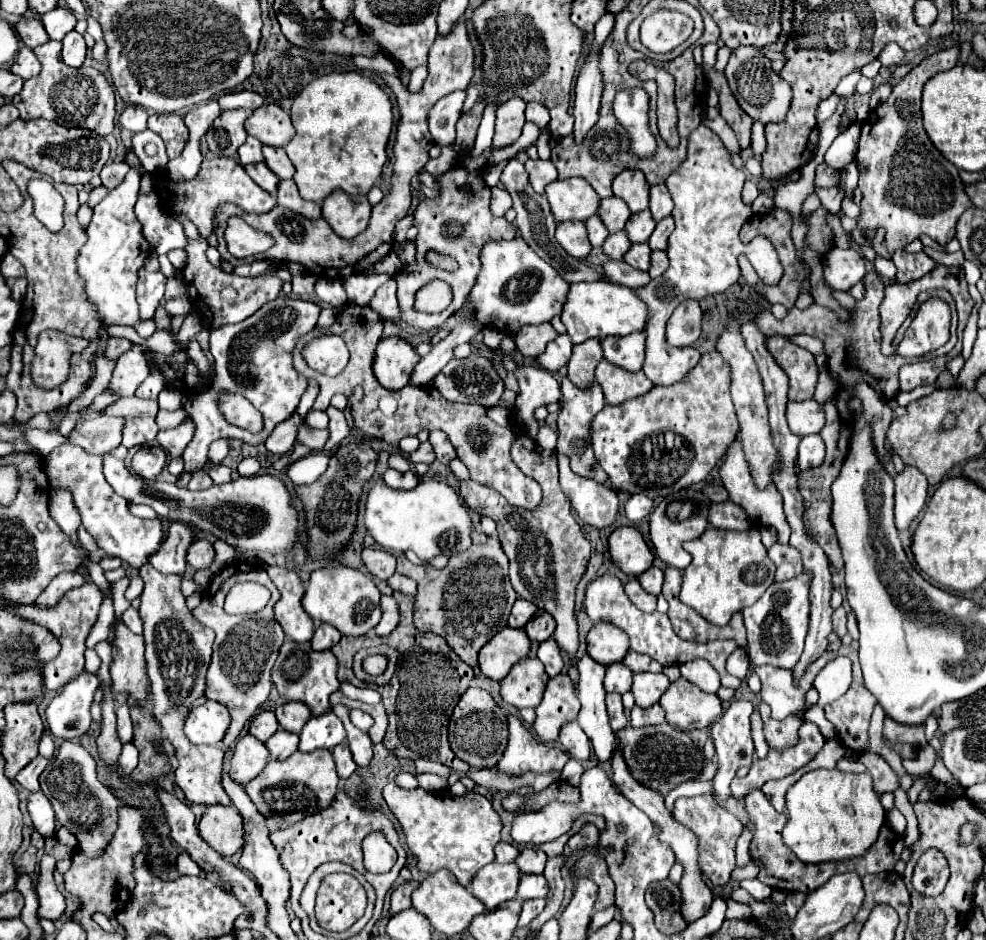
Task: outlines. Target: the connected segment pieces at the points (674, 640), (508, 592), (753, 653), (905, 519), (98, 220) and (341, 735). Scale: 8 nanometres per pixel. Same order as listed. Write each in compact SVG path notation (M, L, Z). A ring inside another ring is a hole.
M603 573L601 577L597 577L589 587L587 587L587 593L585 593L585 607L587 607L587 615L589 619L595 623L595 621L609 621L617 627L621 627L627 635L629 635L629 641L631 641L631 651L635 653L645 653L649 657L653 657L655 661L659 661L661 665L681 665L681 663L687 663L687 661L693 661L693 659L707 659L721 675L723 675L723 685L725 687L733 687L737 689L739 685L735 681L729 681L729 675L725 673L725 659L737 649L737 643L731 641L731 639L725 639L725 641L707 641L707 643L695 643L695 641L683 641L681 637L675 635L673 627L671 627L671 621L667 615L661 615L661 613L653 613L653 615L647 615L643 611L639 611L629 599L627 599L627 593L623 591L623 583L611 575L611 573Z
M473 531L473 545L461 555L453 555L445 569L413 565L405 555L397 557L397 573L417 581L415 625L421 631L439 633L449 647L471 667L477 665L479 649L501 629L507 627L509 611L517 599L509 583L509 561L497 537Z
M801 573L795 579L773 583L757 599L757 603L741 611L745 617L745 627L747 627L745 651L753 665L775 665L775 667L785 667L785 669L795 667L795 663L799 661L799 655L803 653L803 641L805 641L807 621L809 621L807 589L809 589L809 575ZM779 619L783 619L781 629L785 631L785 635L779 635Z
M905 467L905 471L895 477L895 525L899 531L905 531L921 513L925 499L927 479L915 467Z
M131 169L125 181L93 207L93 217L87 227L87 243L77 255L77 273L83 279L89 303L95 307L105 327L127 325L133 327L141 337L149 337L155 331L155 323L153 319L143 321L137 307L137 271L151 253L151 247L143 237L143 225L135 219L133 211L139 195L139 181L139 173Z
M333 711L323 713L323 715L313 715L303 731L301 731L301 743L299 751L315 751L315 749L333 749L345 739L345 729L343 723L335 717Z

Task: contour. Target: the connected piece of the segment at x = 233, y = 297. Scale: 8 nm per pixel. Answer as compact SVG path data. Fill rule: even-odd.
M201 237L199 241L191 241L187 245L187 265L183 269L183 281L187 283L187 295L191 301L201 301L201 311L205 311L205 323L207 327L219 329L227 323L239 323L253 315L259 307L263 307L267 301L277 299L283 281L269 271L269 275L259 277L237 277L233 273L225 273L217 267L213 267L205 257L207 241Z

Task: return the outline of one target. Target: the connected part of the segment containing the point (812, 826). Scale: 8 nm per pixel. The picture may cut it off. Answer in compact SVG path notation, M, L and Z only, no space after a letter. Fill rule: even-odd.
M815 769L793 783L785 799L789 821L783 829L783 841L805 863L845 861L865 855L885 823L885 809L879 803L869 773Z

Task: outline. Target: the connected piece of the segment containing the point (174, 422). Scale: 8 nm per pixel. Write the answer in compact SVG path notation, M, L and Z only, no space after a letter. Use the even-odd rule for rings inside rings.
M159 409L157 425L159 425L159 429L171 429L171 427L177 427L179 423L183 423L185 417L187 417L187 413L185 415L173 415L173 413L167 413L167 411Z

